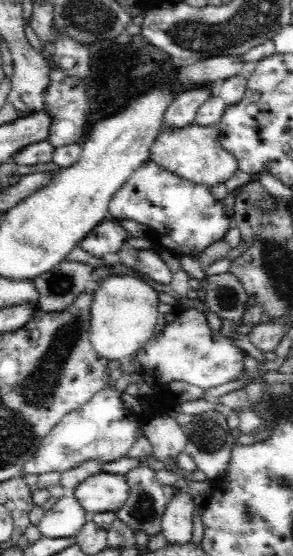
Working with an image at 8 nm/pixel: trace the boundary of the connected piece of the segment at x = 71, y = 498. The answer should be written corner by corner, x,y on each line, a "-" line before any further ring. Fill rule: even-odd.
66,493
52,508
43,512
37,526
43,537
69,538
75,537
81,530
85,518
85,509
77,503
75,495

